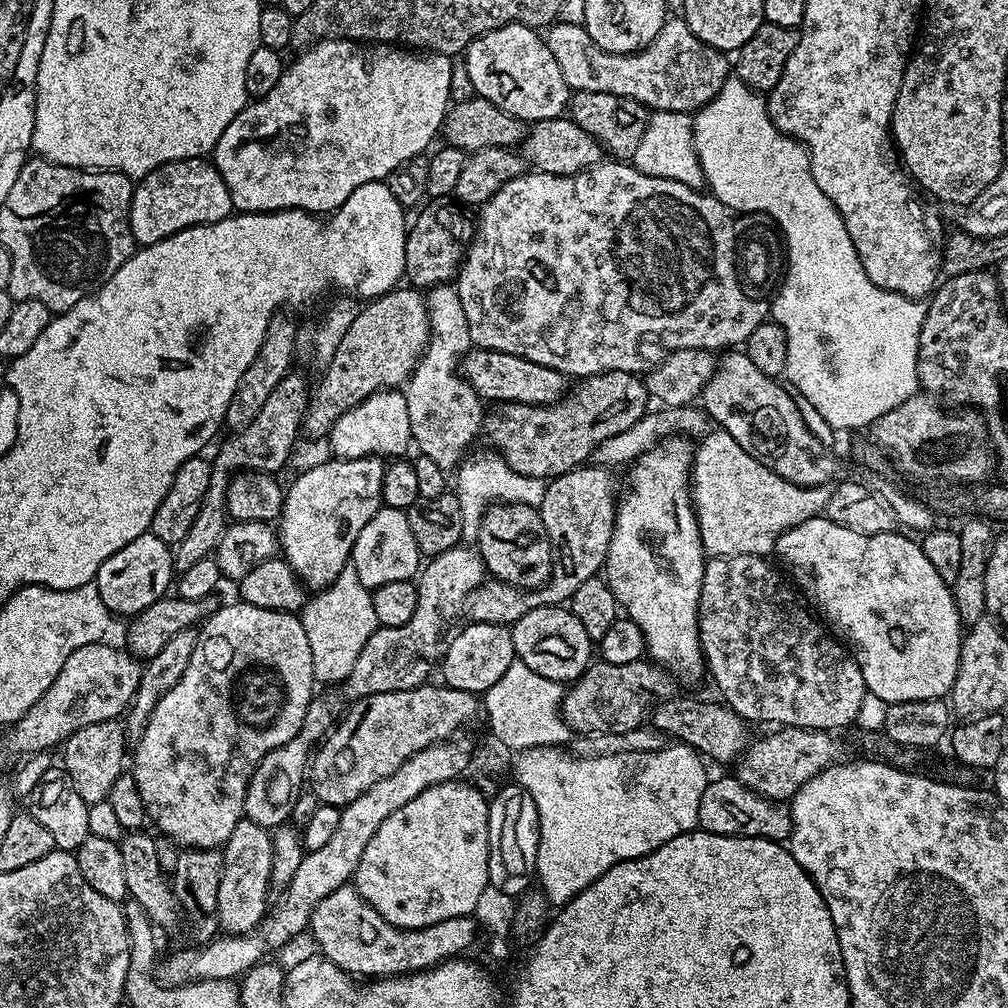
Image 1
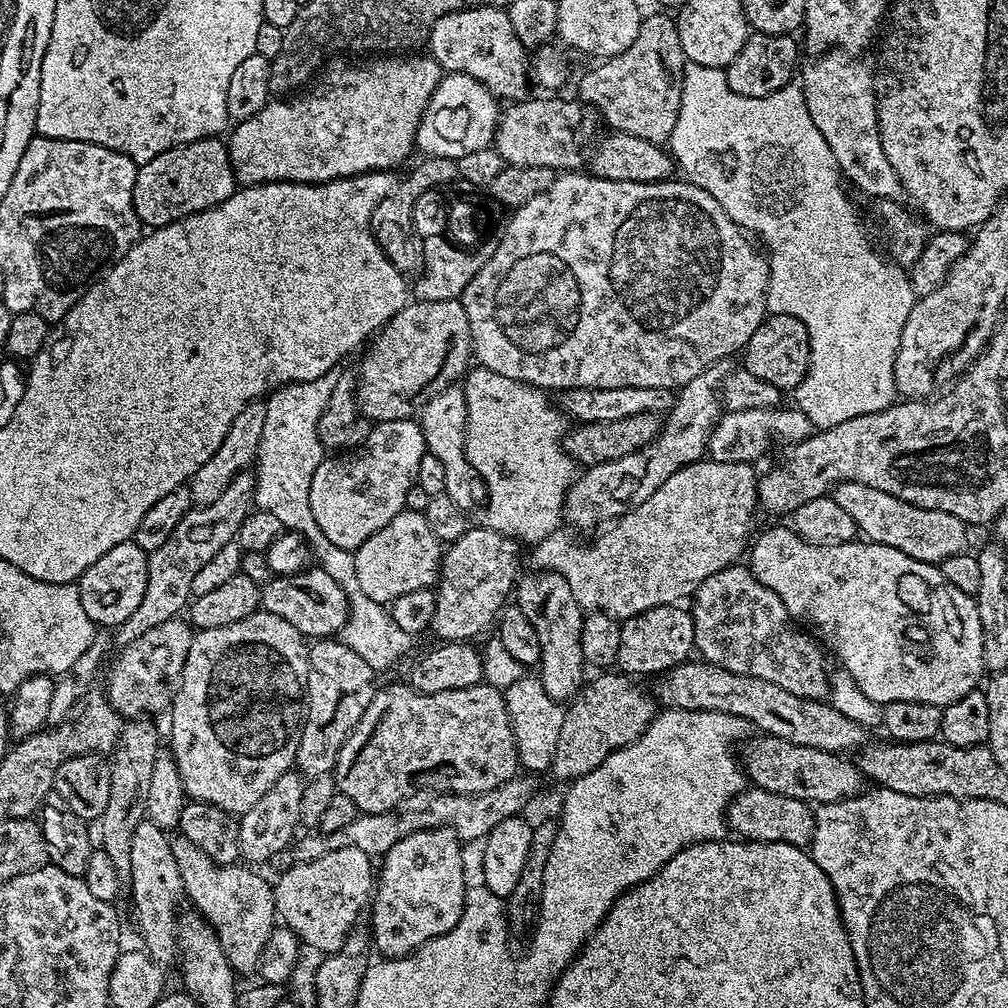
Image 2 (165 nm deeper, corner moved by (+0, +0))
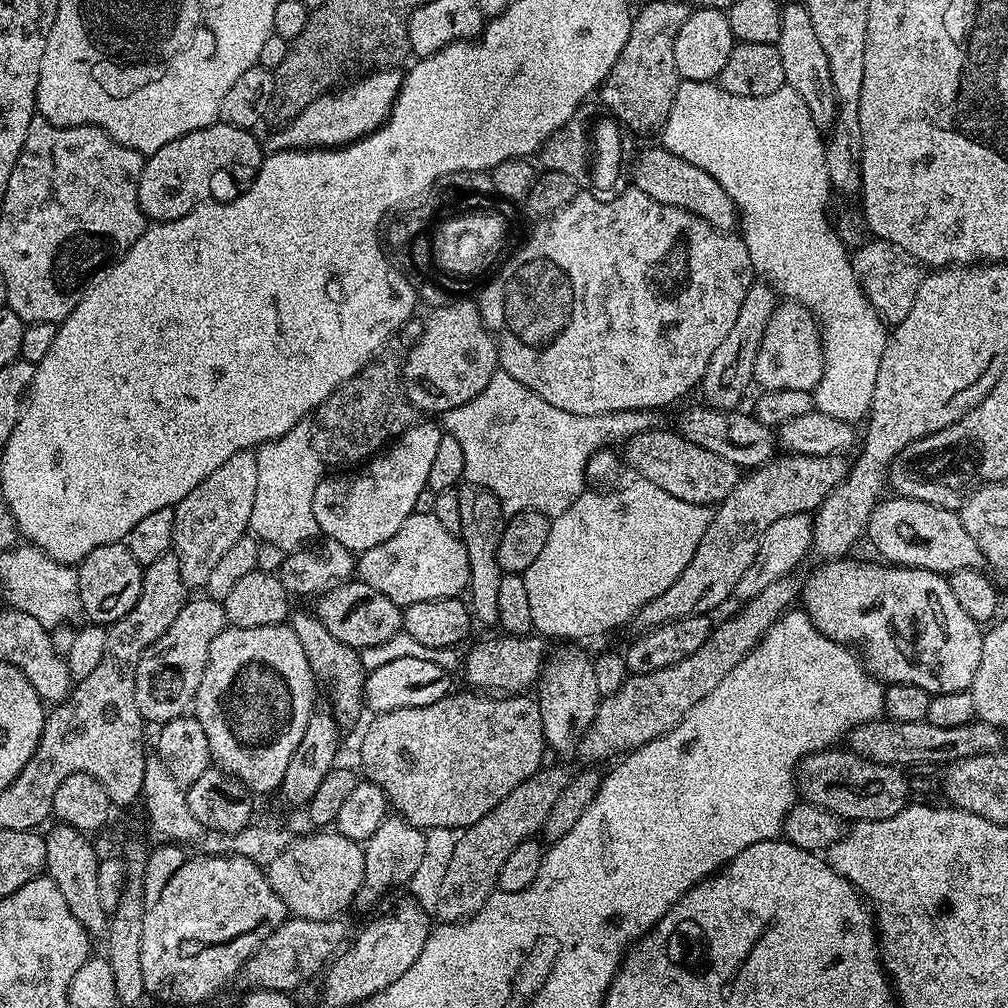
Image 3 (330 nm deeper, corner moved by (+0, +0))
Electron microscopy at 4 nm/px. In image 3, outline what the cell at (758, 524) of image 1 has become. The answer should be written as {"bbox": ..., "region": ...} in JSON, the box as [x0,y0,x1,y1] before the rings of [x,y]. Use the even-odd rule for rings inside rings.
{"bbox":[522,478,713,642],"region":[[[639,478],[633,479],[633,481],[633,484],[628,484],[625,488],[610,493],[609,496],[603,496],[600,493],[603,491],[600,490],[585,490],[573,502],[570,510],[566,510],[549,523],[546,546],[542,546],[542,554],[538,554],[538,558],[534,558],[534,562],[530,562],[528,569],[522,573],[526,582],[526,594],[530,597],[532,626],[541,637],[565,636],[568,639],[565,641],[580,642],[576,640],[584,640],[587,636],[600,636],[603,632],[610,631],[611,628],[622,627],[627,620],[629,623],[635,617],[638,609],[646,606],[646,602],[658,598],[658,594],[662,594],[664,590],[670,590],[674,578],[678,578],[678,574],[682,574],[682,570],[686,570],[690,558],[694,558],[694,550],[698,550],[698,542],[702,542],[702,534],[706,534],[706,526],[710,526],[712,521],[713,509],[703,504],[682,502],[682,498],[674,498],[674,494],[666,494],[666,490],[654,486],[654,482],[646,482]]]}

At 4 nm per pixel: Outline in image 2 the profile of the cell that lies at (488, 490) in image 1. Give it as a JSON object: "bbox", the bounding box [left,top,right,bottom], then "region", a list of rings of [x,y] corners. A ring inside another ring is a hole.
{"bbox":[462,367,574,545],"region":[[[473,367],[463,377],[462,387],[468,407],[464,452],[488,487],[479,523],[503,536],[512,536],[525,545],[538,545],[561,527],[564,496],[574,479],[574,461],[563,446],[566,417],[553,401],[551,404],[544,397],[547,395],[543,391],[514,378],[506,378],[506,374],[494,374],[494,370],[489,368]]]}

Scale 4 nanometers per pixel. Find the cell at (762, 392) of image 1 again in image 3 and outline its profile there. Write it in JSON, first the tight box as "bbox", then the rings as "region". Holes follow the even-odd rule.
{"bbox":[866,495,985,574],"region":[[[893,495],[892,500],[888,499],[881,499],[880,503],[874,506],[866,533],[867,539],[869,541],[872,539],[873,546],[884,555],[881,557],[887,563],[901,568],[921,568],[941,574],[963,568],[983,569],[985,567],[984,555],[982,550],[978,550],[978,542],[974,542],[974,538],[966,534],[966,526],[962,526],[959,515],[953,509],[939,508],[930,502],[911,500],[905,496]]]}

